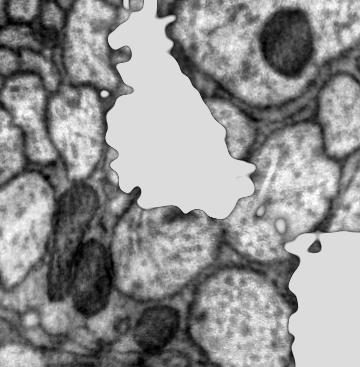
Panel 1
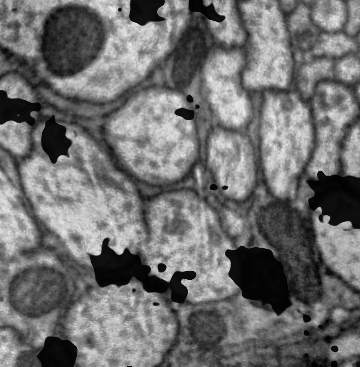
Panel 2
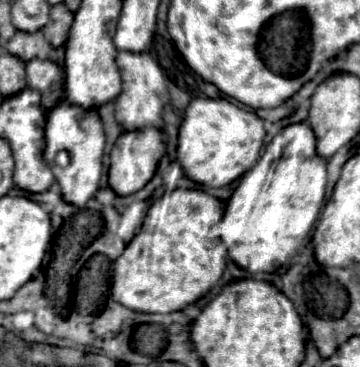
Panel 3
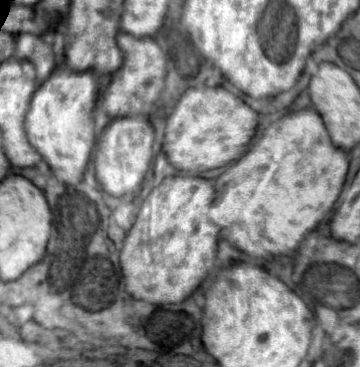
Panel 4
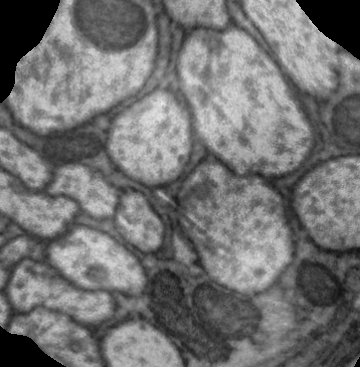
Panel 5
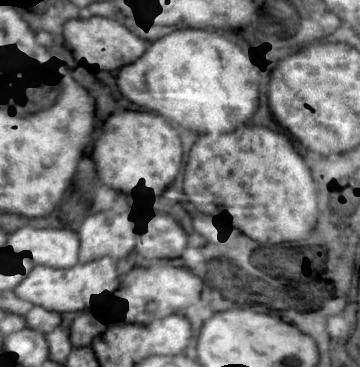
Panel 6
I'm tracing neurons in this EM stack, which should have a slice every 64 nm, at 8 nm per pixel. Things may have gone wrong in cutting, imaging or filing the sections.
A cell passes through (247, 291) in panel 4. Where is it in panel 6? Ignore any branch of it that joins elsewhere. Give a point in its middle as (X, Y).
(329, 95)

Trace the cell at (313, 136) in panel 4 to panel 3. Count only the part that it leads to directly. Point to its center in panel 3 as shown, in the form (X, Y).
(274, 205)

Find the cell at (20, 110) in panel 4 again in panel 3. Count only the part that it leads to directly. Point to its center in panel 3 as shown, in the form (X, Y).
(22, 122)

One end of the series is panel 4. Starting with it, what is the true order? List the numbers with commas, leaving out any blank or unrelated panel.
4, 1, 2, 5, 3, 6

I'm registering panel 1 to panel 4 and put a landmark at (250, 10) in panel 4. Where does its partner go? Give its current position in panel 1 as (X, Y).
(252, 16)

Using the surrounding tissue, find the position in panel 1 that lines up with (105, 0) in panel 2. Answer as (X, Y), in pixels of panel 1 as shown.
(261, 8)

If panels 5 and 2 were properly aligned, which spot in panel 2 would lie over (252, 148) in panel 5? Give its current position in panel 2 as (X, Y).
(119, 232)

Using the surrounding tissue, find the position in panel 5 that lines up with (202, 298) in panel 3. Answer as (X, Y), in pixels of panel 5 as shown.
(293, 221)

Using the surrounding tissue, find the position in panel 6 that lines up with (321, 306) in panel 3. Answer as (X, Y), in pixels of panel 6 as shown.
(287, 25)

